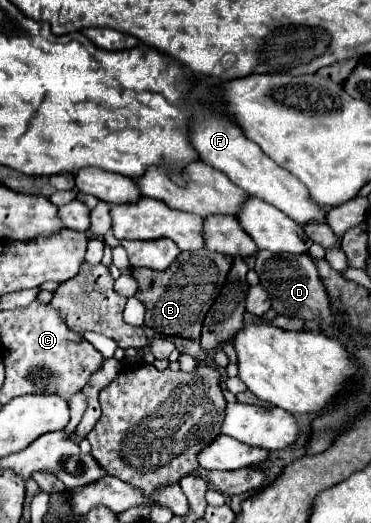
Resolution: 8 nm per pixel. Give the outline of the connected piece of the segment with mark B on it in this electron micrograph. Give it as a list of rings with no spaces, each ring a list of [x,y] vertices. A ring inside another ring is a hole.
[[[208,250],[182,252],[174,264],[166,270],[146,270],[134,268],[132,276],[138,282],[136,298],[146,306],[144,326],[154,328],[164,336],[180,338],[200,338],[202,322],[220,294],[220,288],[226,282],[226,276],[232,268],[232,258],[224,254],[212,254]]]

